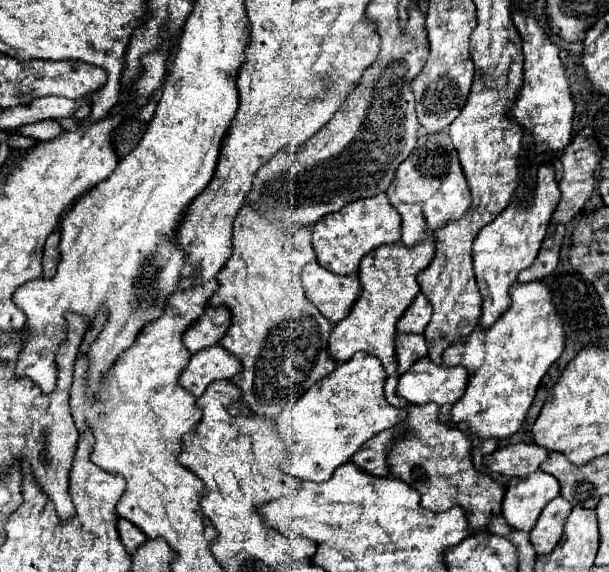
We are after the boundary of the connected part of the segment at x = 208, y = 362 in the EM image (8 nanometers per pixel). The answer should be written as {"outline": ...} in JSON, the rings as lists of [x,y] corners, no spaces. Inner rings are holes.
{"outline":[[[212,345],[192,355],[190,363],[180,373],[180,385],[194,397],[200,397],[212,381],[232,379],[240,369],[238,357],[230,355],[220,345]]]}

